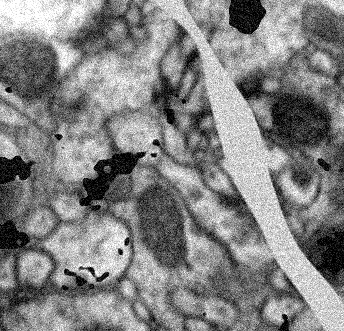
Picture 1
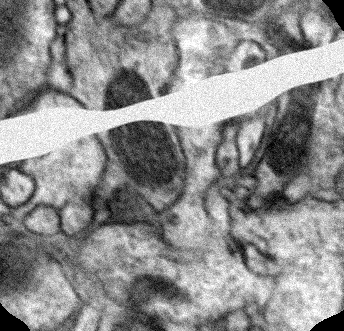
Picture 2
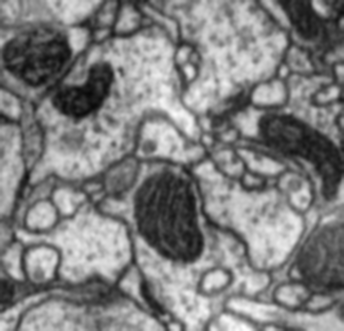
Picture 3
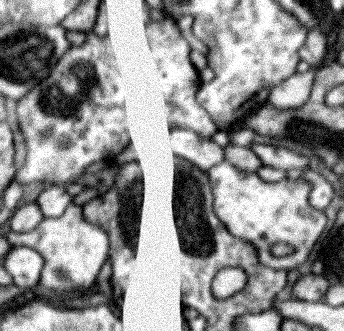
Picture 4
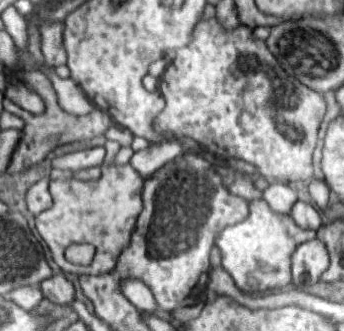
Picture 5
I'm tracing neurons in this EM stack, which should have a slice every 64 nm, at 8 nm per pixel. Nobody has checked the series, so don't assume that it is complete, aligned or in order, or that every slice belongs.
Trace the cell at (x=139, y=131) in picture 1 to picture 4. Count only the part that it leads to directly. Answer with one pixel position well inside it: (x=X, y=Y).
(x=182, y=142)

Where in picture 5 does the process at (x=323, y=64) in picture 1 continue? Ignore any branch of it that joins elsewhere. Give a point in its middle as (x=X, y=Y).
(x=51, y=49)

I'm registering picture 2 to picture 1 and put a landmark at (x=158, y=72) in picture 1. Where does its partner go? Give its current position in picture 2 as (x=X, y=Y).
(x=244, y=266)

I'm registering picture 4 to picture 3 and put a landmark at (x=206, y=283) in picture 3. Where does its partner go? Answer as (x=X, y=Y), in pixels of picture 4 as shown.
(x=222, y=280)

